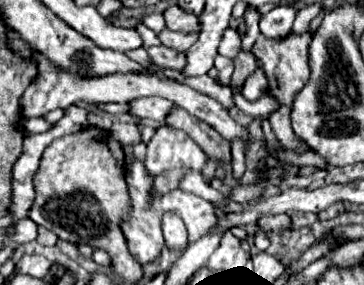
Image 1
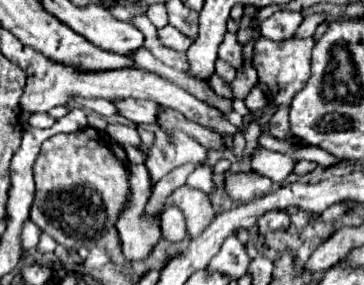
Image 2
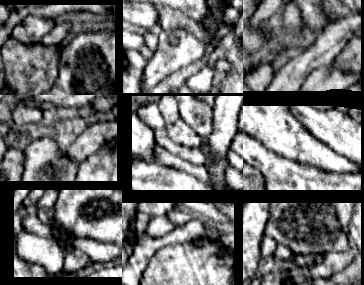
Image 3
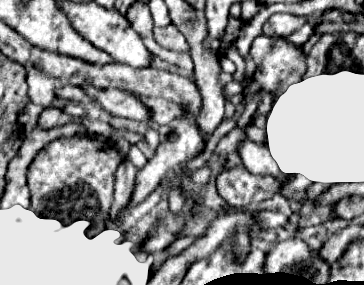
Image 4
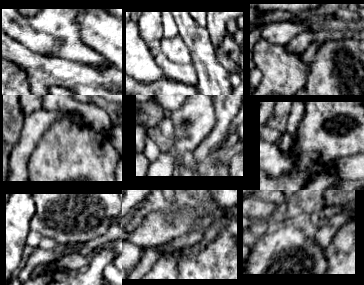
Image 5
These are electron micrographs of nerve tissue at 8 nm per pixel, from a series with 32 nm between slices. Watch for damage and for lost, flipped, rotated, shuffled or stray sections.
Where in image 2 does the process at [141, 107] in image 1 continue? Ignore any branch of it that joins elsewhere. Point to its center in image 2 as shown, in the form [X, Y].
[138, 111]

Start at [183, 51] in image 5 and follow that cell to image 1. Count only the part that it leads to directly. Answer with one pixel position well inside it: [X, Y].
[174, 41]

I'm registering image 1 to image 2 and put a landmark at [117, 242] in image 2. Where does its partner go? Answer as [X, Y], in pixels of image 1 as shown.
[120, 241]

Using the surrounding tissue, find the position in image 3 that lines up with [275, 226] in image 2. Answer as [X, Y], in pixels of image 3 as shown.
[30, 121]

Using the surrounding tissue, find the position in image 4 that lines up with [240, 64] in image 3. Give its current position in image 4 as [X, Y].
[239, 161]

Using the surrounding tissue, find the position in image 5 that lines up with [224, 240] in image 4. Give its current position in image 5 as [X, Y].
[217, 243]

